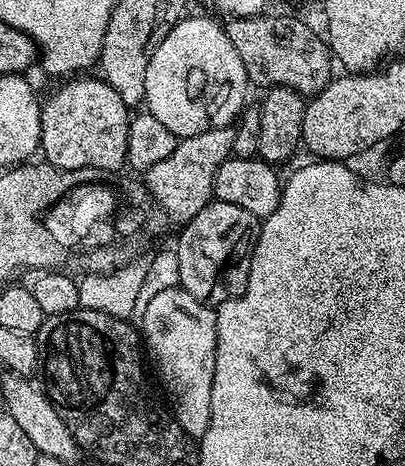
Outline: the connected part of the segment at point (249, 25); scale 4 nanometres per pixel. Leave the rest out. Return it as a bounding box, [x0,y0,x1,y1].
[225,17,333,99]

